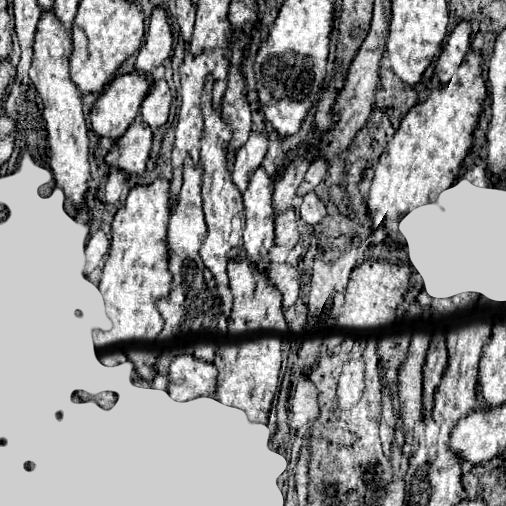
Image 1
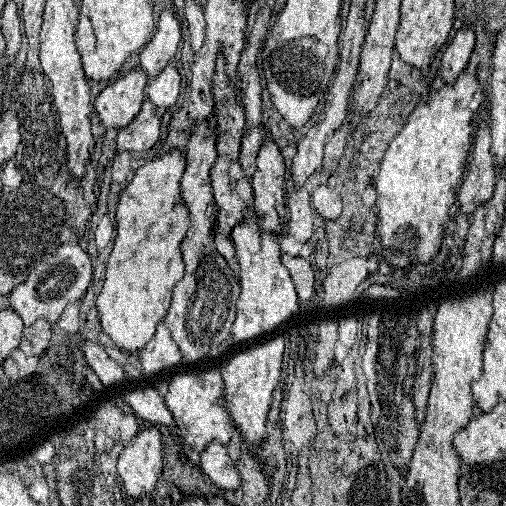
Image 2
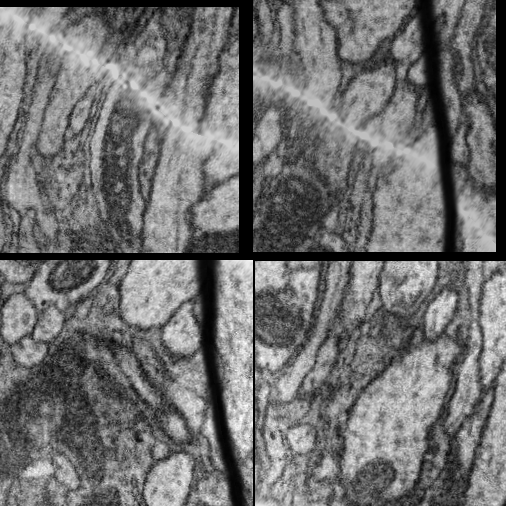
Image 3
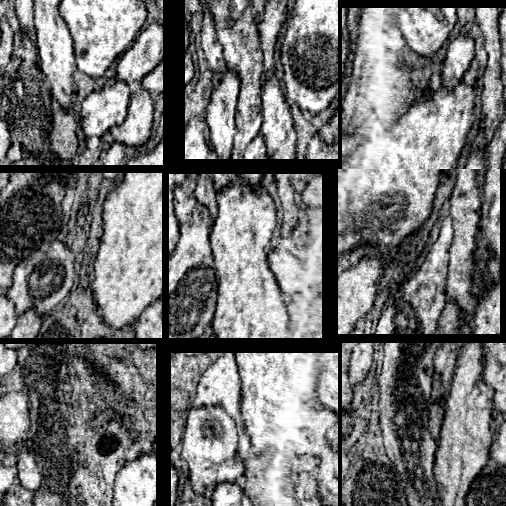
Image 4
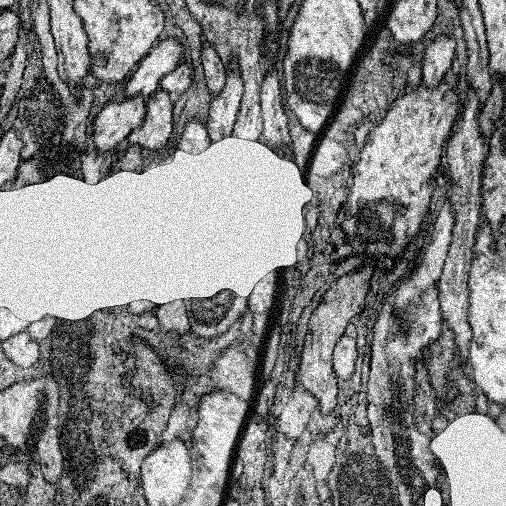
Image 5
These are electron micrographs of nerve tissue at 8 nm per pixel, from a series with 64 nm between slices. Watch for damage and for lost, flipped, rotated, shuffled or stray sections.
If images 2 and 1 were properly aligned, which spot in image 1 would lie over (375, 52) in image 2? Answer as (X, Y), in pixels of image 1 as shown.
(368, 65)

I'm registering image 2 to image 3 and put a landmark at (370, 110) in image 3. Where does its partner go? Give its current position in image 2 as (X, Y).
(120, 124)

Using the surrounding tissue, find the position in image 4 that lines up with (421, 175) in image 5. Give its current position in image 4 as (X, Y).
(427, 173)

